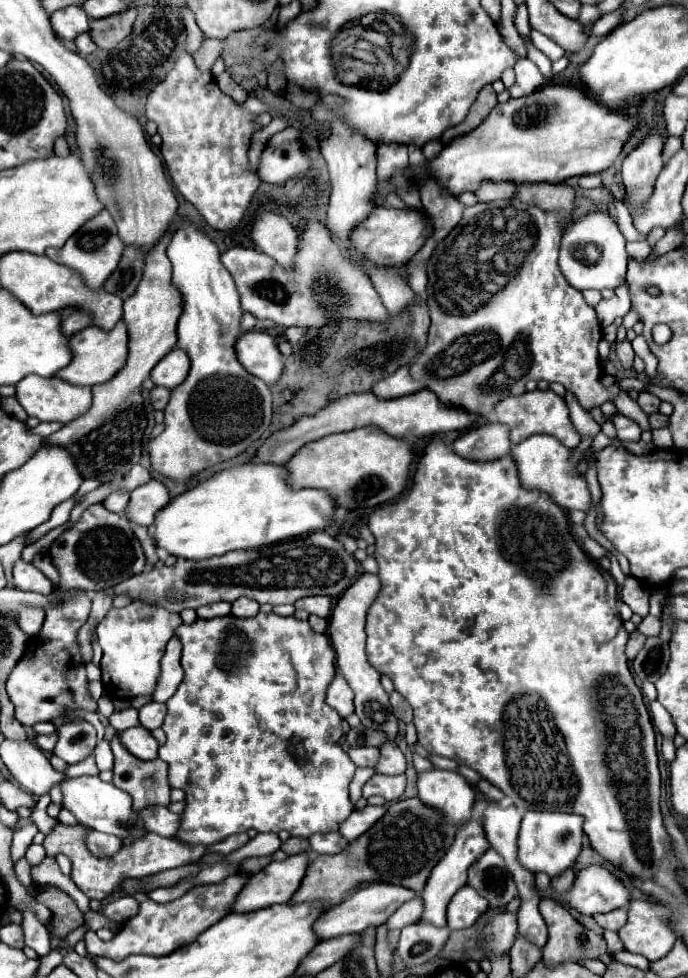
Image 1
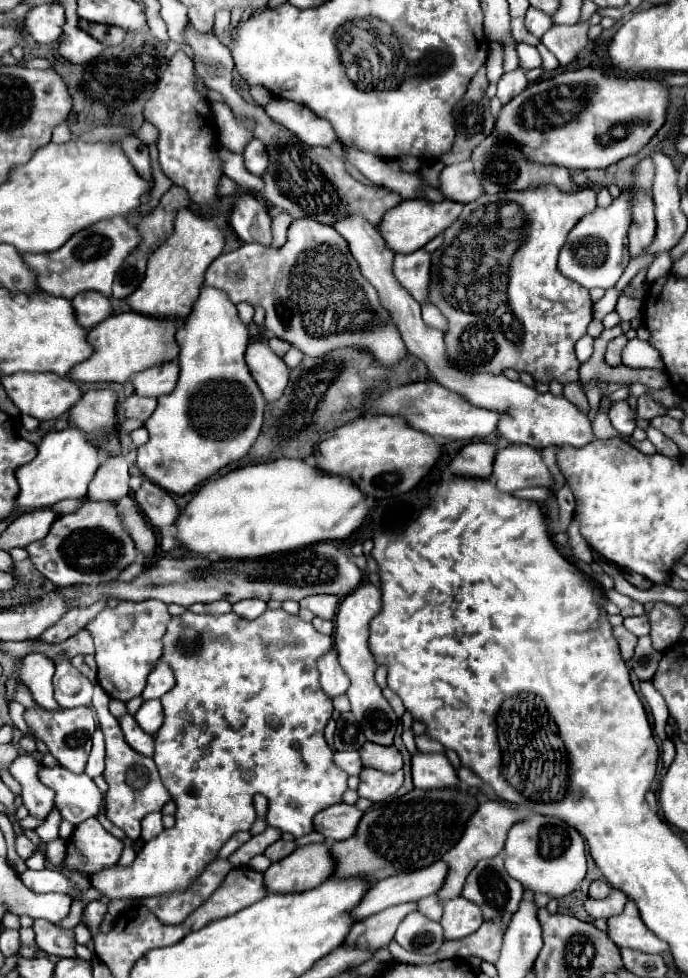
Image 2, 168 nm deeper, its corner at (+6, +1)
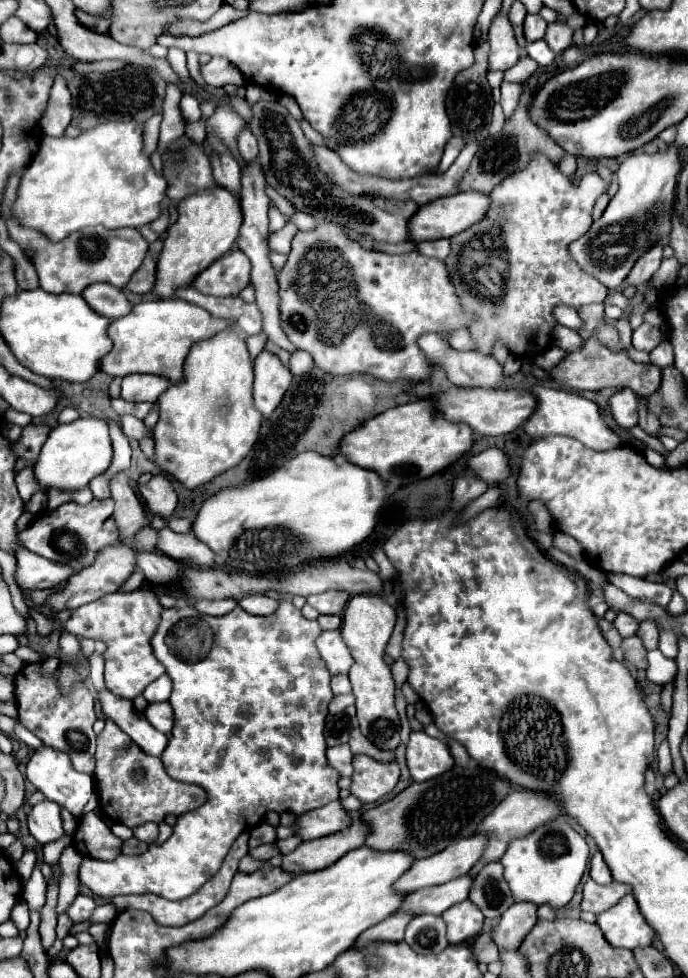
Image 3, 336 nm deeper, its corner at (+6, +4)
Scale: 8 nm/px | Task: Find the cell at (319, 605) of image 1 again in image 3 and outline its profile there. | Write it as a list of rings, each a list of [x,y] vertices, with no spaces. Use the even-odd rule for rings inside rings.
[[[321,592],[307,598],[307,604],[311,604],[319,614],[341,614],[351,594],[345,592]]]

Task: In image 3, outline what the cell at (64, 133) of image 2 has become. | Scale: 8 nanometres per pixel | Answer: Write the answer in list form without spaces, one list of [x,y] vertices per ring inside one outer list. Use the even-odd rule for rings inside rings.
[[[61,74],[55,76],[49,106],[43,116],[48,118],[42,119],[42,124],[44,123],[43,134],[54,137],[63,136],[63,130],[71,122],[71,94],[69,94],[67,82]]]

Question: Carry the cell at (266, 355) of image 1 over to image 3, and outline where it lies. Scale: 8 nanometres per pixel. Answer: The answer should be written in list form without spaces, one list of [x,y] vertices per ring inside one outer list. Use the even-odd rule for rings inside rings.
[[[263,350],[253,360],[253,372],[255,406],[263,416],[271,416],[271,412],[277,408],[277,404],[281,402],[283,394],[291,384],[291,372],[281,364],[281,360],[275,354],[267,350]]]

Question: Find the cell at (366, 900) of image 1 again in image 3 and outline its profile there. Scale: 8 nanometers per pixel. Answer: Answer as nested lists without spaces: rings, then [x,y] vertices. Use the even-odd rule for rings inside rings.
[[[481,834],[463,838],[461,842],[445,848],[441,854],[433,854],[433,858],[415,860],[413,866],[393,884],[393,888],[399,894],[409,894],[425,886],[439,886],[465,876],[481,858],[483,848],[485,838]]]

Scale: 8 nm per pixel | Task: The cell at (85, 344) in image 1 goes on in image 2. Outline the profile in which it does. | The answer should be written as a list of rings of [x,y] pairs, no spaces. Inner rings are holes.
[[[125,311],[113,315],[89,331],[89,343],[95,347],[93,357],[83,361],[69,373],[75,381],[115,381],[127,383],[129,377],[137,371],[161,365],[165,361],[175,361],[179,347],[175,343],[175,333],[183,319],[157,319],[137,311]]]

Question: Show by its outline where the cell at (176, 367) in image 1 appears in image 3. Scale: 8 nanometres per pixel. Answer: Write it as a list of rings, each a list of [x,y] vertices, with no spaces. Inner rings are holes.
[[[129,374],[123,378],[121,398],[129,402],[155,402],[169,384],[169,378],[159,374]]]

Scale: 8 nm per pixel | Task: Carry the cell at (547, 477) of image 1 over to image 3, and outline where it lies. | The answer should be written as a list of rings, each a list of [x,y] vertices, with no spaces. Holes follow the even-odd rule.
[[[489,448],[469,458],[467,466],[487,484],[501,484],[509,478],[509,460],[499,448]]]

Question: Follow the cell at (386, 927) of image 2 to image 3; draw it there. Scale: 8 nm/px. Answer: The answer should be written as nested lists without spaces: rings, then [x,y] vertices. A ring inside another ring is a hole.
[[[469,876],[455,878],[455,880],[441,884],[441,886],[421,888],[421,890],[411,892],[403,898],[399,912],[409,912],[415,916],[419,916],[419,914],[441,914],[449,906],[453,906],[461,900],[467,900],[469,888],[471,888]]]

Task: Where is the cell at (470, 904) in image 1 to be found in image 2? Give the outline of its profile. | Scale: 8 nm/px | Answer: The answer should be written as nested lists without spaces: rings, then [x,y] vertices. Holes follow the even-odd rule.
[[[453,897],[443,901],[441,927],[445,929],[445,939],[463,939],[471,935],[483,923],[481,909],[465,897]]]

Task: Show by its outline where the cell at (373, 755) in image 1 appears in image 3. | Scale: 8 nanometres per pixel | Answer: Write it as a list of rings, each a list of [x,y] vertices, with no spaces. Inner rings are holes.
[[[347,744],[327,748],[327,760],[341,776],[351,776],[353,774],[353,752],[349,750]]]

